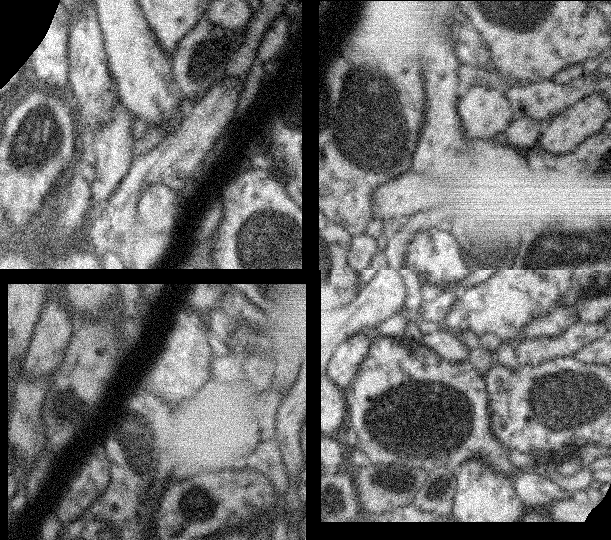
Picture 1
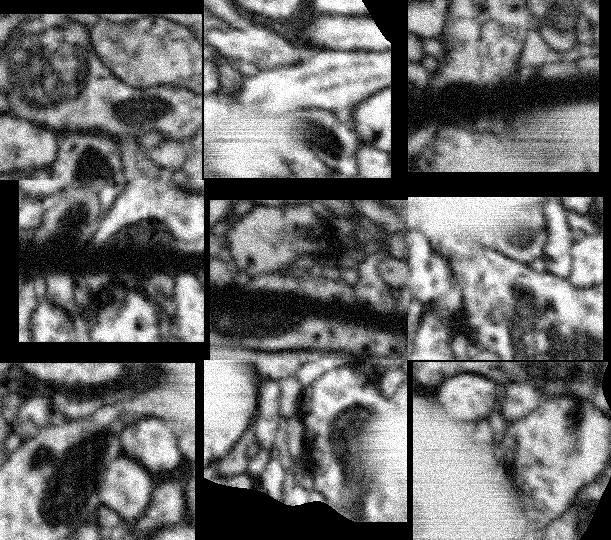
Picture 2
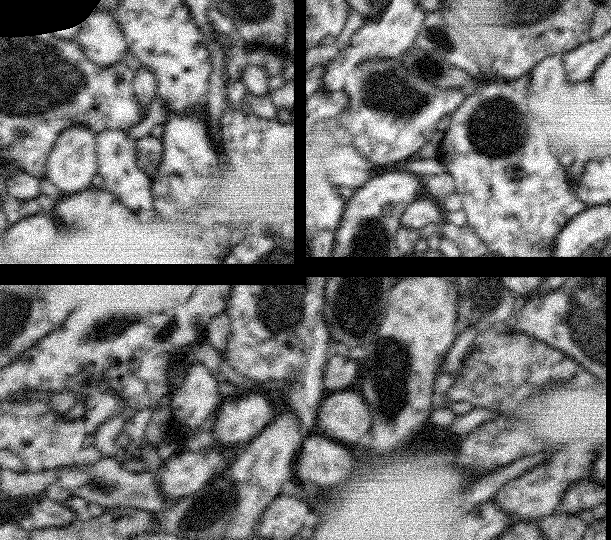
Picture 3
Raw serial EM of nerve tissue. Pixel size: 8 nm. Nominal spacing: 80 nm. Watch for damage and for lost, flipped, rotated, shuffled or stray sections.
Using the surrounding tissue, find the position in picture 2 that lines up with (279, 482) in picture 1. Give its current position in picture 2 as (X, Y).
(508, 59)

